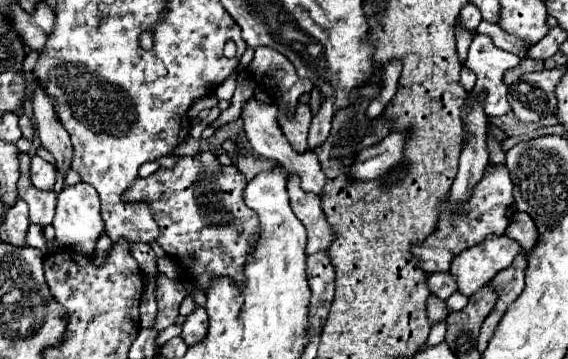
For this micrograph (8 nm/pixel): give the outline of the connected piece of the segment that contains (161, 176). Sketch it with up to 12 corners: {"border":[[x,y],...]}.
{"border":[[206,150],[138,178],[182,278],[244,280],[246,178]]}

